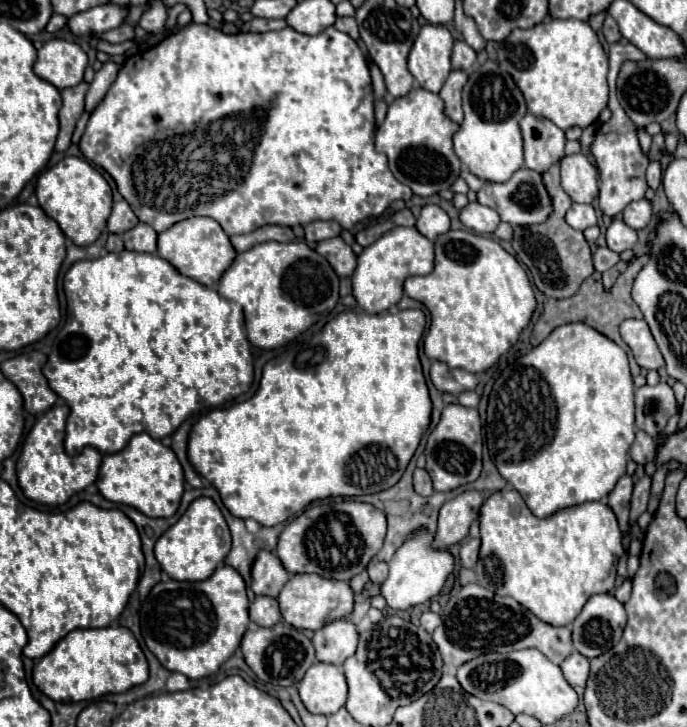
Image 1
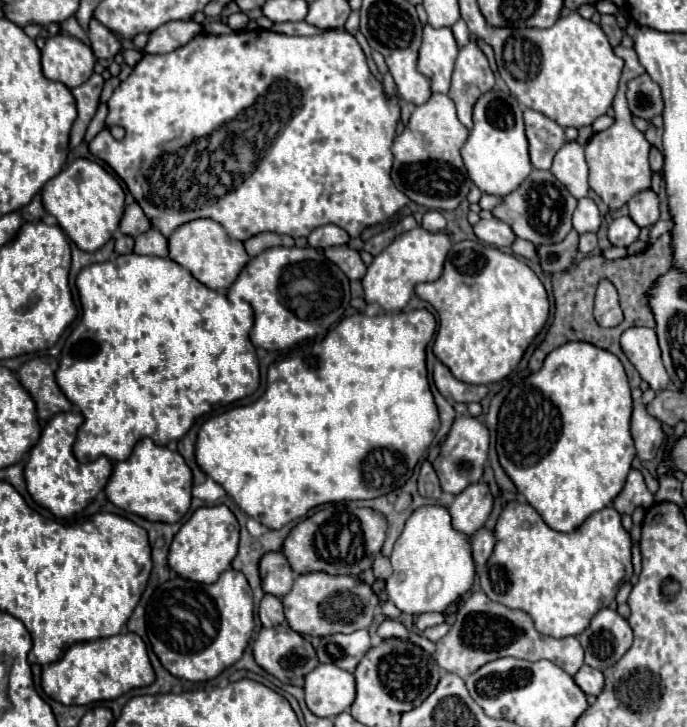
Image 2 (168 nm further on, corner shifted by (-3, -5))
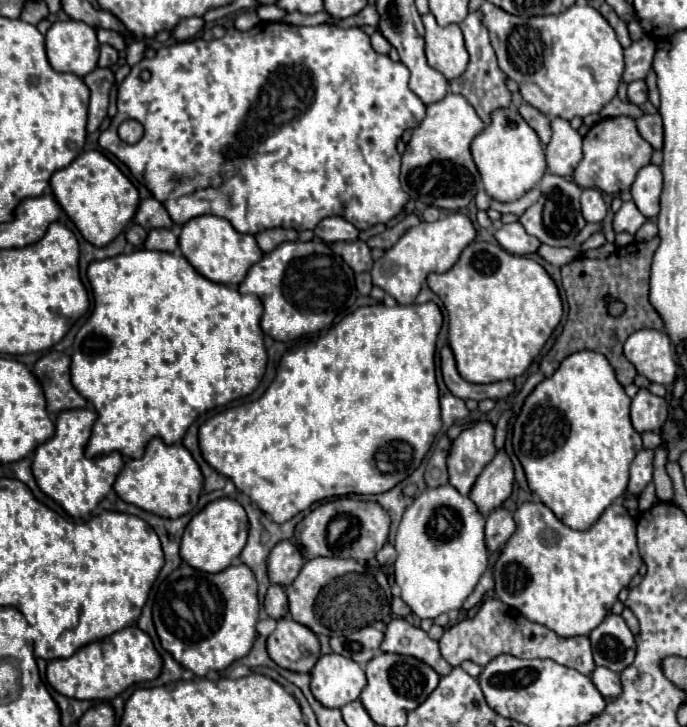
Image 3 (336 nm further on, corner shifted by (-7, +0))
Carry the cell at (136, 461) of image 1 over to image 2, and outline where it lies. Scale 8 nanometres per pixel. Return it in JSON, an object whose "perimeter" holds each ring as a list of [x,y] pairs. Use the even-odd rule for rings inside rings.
{"perimeter":[[[142,438],[132,456],[114,466],[114,472],[104,488],[108,500],[132,514],[138,514],[154,522],[178,522],[190,508],[192,490],[192,472],[186,466],[184,458],[178,452],[168,450],[166,446],[154,444],[150,438]]]}

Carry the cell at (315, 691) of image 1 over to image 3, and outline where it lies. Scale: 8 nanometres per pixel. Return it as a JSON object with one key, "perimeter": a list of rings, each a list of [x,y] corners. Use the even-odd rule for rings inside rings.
{"perimeter":[[[328,653],[318,659],[312,669],[312,695],[324,707],[344,707],[360,697],[366,685],[364,669],[338,653]]]}

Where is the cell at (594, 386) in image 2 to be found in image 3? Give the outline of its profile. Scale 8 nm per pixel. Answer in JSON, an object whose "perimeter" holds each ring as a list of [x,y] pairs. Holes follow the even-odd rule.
{"perimeter":[[[574,353],[562,361],[556,373],[536,385],[532,395],[514,423],[512,437],[514,453],[518,455],[530,489],[548,505],[564,525],[572,529],[592,527],[604,509],[624,495],[628,487],[628,469],[634,455],[642,449],[642,439],[630,423],[630,397],[616,381],[612,365],[600,353]]]}

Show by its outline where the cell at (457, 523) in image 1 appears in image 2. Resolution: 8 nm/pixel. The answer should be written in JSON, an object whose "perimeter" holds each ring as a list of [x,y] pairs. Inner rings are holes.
{"perimeter":[[[476,482],[468,486],[460,494],[456,494],[448,506],[448,512],[452,516],[452,528],[466,536],[472,536],[486,522],[492,504],[494,498],[486,484]]]}

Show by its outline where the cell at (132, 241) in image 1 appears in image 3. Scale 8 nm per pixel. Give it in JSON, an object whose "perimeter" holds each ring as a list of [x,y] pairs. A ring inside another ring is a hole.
{"perimeter":[[[152,229],[146,239],[148,249],[156,251],[176,251],[178,249],[178,237],[170,229]]]}

